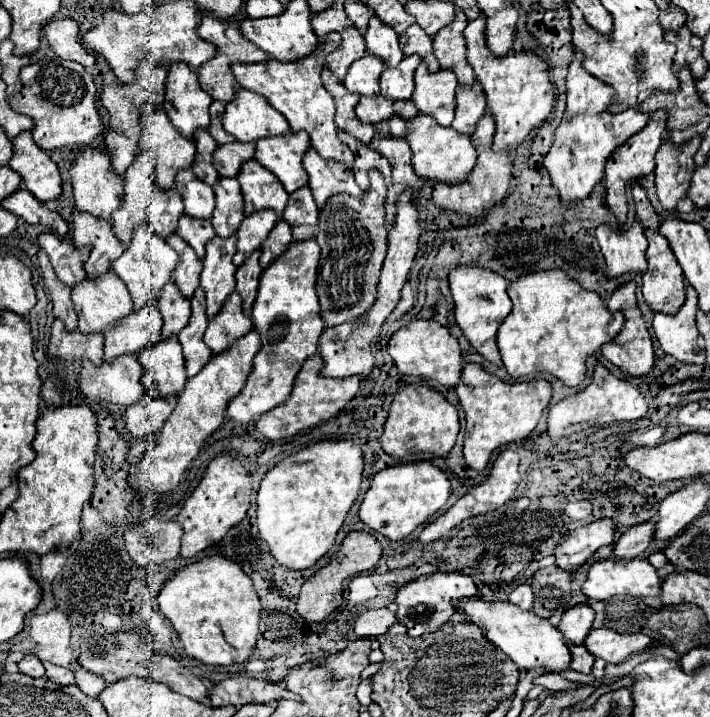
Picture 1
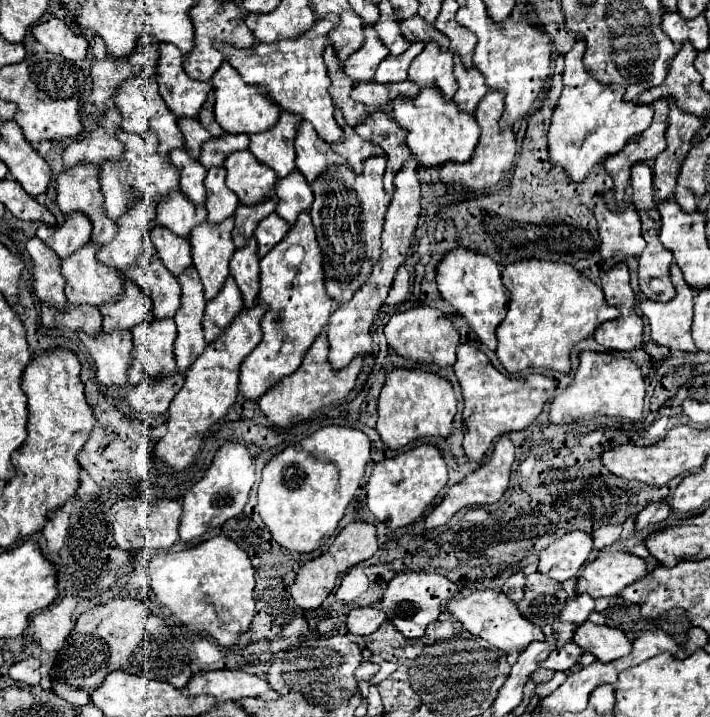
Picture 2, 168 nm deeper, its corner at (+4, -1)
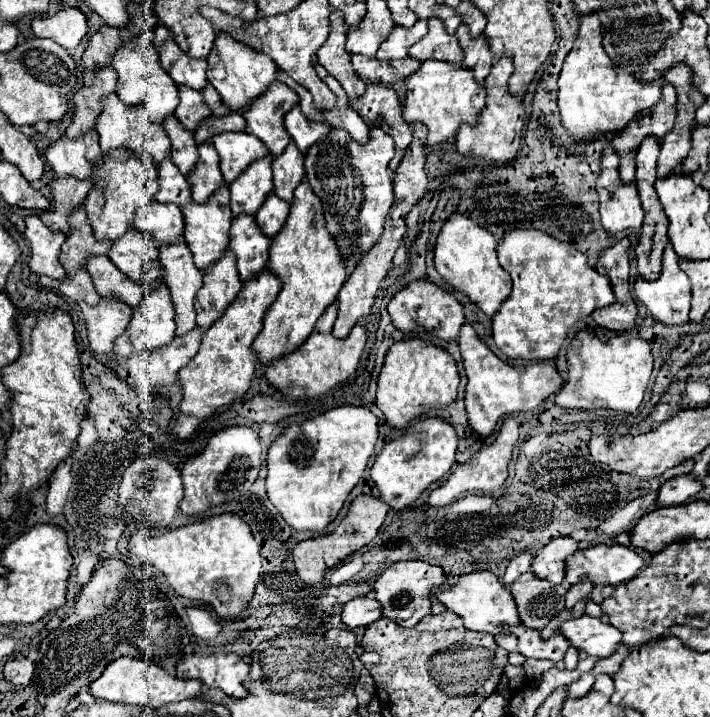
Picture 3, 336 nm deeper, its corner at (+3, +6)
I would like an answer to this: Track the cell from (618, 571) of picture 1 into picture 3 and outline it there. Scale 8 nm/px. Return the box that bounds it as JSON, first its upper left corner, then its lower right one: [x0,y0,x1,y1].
[566,544,644,584]

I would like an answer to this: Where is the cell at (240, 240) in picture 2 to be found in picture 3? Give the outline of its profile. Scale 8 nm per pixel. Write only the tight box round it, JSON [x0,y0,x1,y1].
[230,156,274,216]

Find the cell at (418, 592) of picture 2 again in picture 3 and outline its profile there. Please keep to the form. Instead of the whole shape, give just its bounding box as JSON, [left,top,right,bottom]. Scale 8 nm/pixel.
[374,562,446,628]

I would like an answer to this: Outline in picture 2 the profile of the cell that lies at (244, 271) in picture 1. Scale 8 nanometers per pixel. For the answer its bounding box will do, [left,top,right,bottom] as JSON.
[229,239,259,309]

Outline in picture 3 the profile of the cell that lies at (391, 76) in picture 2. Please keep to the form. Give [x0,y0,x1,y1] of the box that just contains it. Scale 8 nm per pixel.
[376,20,428,60]

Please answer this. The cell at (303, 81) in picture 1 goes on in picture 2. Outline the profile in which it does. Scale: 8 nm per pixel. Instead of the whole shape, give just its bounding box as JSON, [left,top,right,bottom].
[217,19,343,145]

